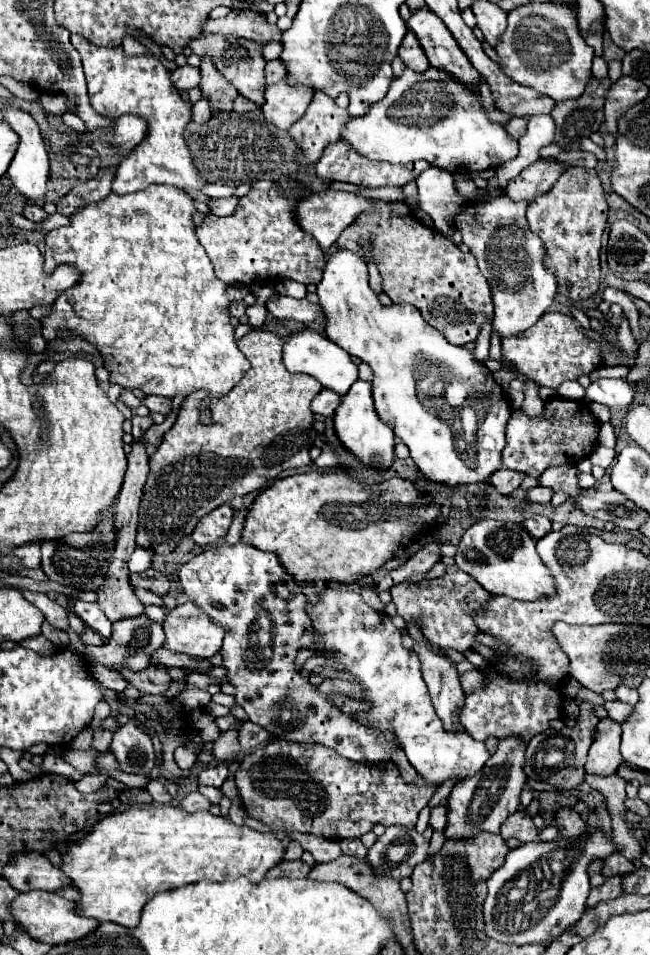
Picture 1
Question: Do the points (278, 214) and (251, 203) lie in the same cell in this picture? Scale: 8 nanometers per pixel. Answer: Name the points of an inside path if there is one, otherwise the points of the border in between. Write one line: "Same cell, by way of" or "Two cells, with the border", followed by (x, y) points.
Same cell, by way of (262, 207)

